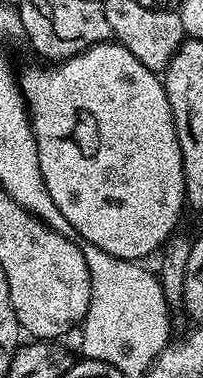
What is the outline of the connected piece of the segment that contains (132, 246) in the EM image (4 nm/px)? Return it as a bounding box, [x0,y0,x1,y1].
[17,42,187,262]

